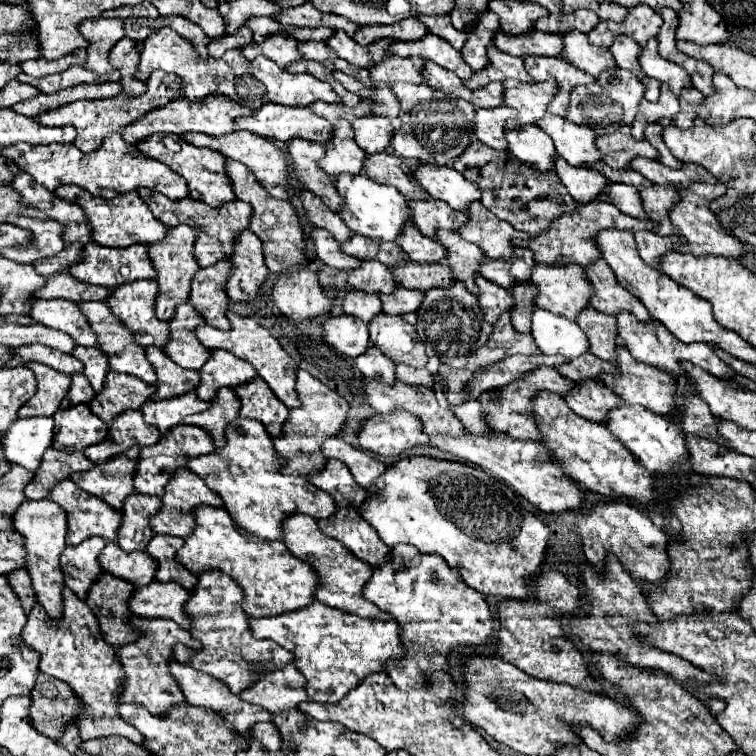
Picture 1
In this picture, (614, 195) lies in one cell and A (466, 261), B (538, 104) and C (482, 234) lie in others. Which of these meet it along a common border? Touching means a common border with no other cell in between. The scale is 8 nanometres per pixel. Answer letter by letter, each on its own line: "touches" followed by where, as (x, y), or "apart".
A: apart
B: apart
C: apart

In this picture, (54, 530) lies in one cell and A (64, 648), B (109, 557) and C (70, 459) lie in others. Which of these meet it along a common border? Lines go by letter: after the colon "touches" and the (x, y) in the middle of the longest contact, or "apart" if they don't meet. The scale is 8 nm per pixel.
A: touches (47, 612)
B: apart
C: touches (38, 499)

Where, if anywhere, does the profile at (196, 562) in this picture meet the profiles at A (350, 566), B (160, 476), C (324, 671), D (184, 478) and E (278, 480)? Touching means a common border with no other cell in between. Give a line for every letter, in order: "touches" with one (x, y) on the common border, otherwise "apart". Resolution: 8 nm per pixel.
A: touches (307, 563)
B: apart
C: touches (281, 613)
D: touches (195, 518)
E: touches (247, 531)

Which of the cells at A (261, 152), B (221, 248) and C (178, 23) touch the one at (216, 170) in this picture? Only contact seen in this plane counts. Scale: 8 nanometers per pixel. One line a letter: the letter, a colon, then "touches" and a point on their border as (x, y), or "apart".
A: touches (204, 147)
B: touches (212, 206)
C: apart

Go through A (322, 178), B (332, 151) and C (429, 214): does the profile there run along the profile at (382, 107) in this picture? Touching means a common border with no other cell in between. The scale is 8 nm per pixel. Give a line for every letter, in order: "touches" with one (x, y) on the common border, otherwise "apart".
A: apart
B: apart
C: apart

